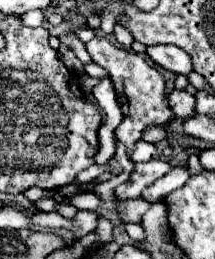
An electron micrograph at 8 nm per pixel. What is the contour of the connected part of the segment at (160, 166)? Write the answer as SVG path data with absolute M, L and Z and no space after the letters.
M155 159L151 163L139 163L135 167L135 171L129 175L129 179L125 183L121 183L115 193L121 199L129 199L129 197L139 197L143 193L143 189L147 189L153 181L161 179L165 173L169 173L173 169L171 163L163 161L163 159Z

